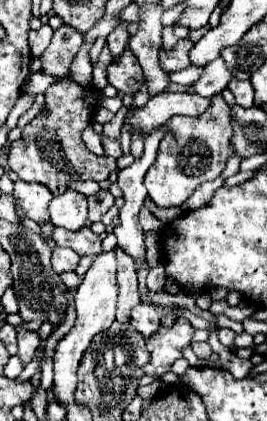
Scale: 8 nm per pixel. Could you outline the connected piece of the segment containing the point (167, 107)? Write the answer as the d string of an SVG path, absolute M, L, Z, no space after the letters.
M160 92L156 96L150 96L142 108L136 108L134 112L128 110L124 124L130 124L132 134L138 132L142 136L148 136L158 126L164 126L172 116L198 116L206 110L206 106L210 106L210 100L198 98L196 94Z

